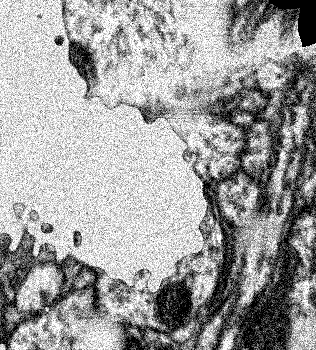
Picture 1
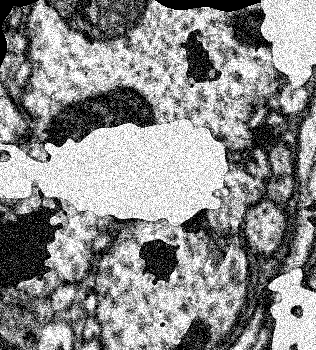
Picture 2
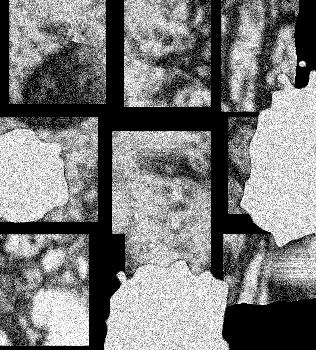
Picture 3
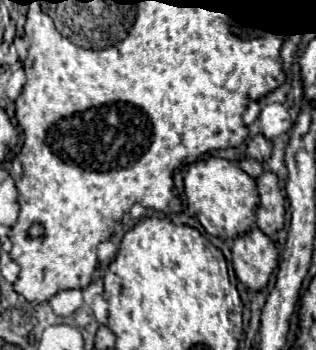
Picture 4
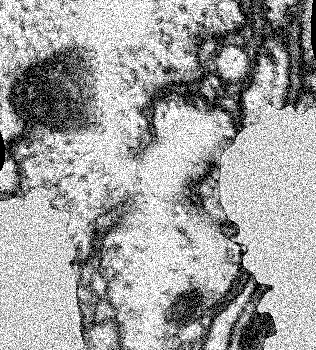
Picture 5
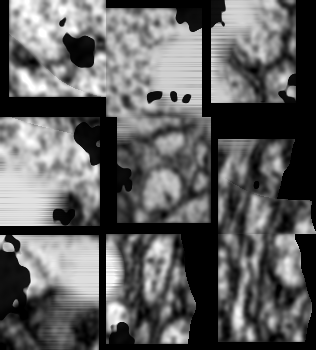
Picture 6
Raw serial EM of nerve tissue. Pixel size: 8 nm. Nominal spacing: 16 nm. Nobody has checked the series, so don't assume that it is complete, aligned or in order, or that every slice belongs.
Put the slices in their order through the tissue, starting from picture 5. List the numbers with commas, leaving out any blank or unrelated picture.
5, 2, 3, 4, 1, 6

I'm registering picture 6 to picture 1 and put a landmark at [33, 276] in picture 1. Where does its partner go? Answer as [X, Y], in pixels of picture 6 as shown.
[153, 179]

